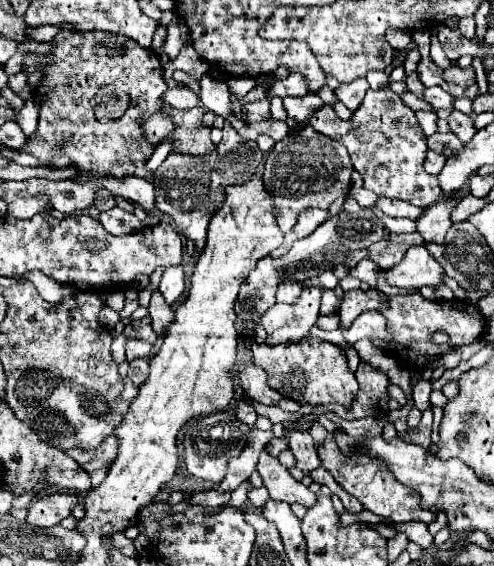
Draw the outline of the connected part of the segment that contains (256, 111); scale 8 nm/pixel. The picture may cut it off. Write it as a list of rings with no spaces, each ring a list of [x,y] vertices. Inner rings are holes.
[[[256,100],[246,104],[246,122],[258,122],[270,118],[270,102],[268,100]]]

